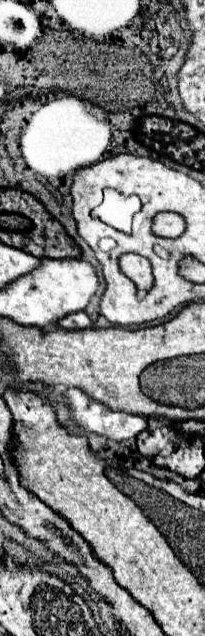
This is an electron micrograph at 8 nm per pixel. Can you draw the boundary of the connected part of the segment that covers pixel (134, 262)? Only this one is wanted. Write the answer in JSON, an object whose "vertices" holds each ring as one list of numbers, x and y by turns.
{"vertices":[[125,253,121,259,121,269,125,271,127,277,137,285,137,289,149,291,153,287,153,273,151,273,151,263,135,253]]}

